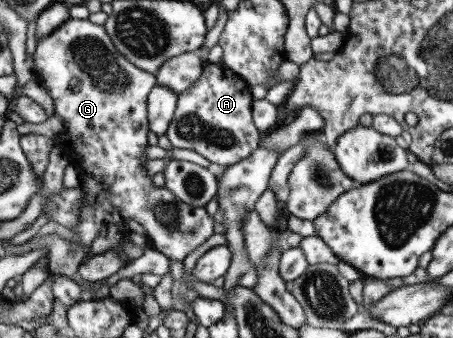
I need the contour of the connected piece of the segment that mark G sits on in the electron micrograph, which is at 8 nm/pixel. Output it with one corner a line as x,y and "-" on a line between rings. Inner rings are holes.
68,18
64,23
61,23
52,33
41,37
37,41
37,46
35,46
35,52
32,55
34,73
37,79
42,83
43,87
47,89
47,93
54,103
53,109
55,115
63,119
65,122
65,131
55,137
53,140
53,147
57,147
65,153
65,157
71,159
71,164
74,168
78,170
80,174
79,185
81,186
81,211
79,211
79,221
71,227
73,230
73,237
69,240
69,243
76,247
78,244
89,246
93,239
97,237
99,228
101,225
114,223
122,227
125,227
125,223
128,219
133,219
137,223
141,224
143,227
143,232
146,239
151,243
153,249
159,251
167,257
177,261
183,261
186,255
189,255
193,249
197,250
197,247
201,245
204,241
207,241
208,237
213,235
213,218
207,214
204,206
197,207
191,206
187,203
179,201
168,189
164,186
157,187
154,186
151,181
151,176
145,175
145,169
143,169
143,164
147,162
145,157
145,146
147,146
147,131
148,131
148,121
146,118
146,97
151,91
152,86
156,84
156,78
151,76
141,69
136,69
133,65
130,65
113,47
109,37
106,35
104,28
99,25
94,25
90,23
87,19
71,19

